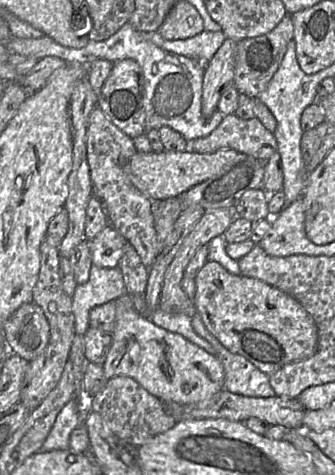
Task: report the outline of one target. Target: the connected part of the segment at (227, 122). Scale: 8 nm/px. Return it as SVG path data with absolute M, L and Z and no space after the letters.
M235 114L225 115L219 126L209 135L187 142L188 150L186 151L212 153L220 149L234 149L240 154L266 161L278 152L278 145L274 133L268 131L256 117L243 120Z

